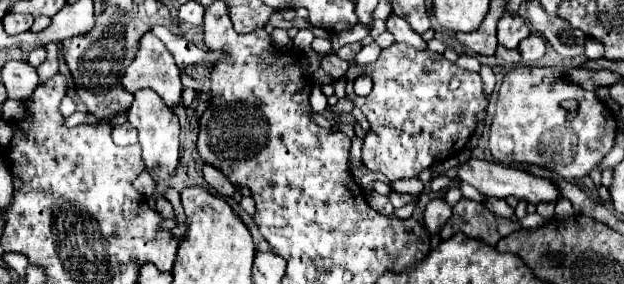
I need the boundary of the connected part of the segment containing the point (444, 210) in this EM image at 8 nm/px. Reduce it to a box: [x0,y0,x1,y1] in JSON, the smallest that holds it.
[424,200,452,234]

